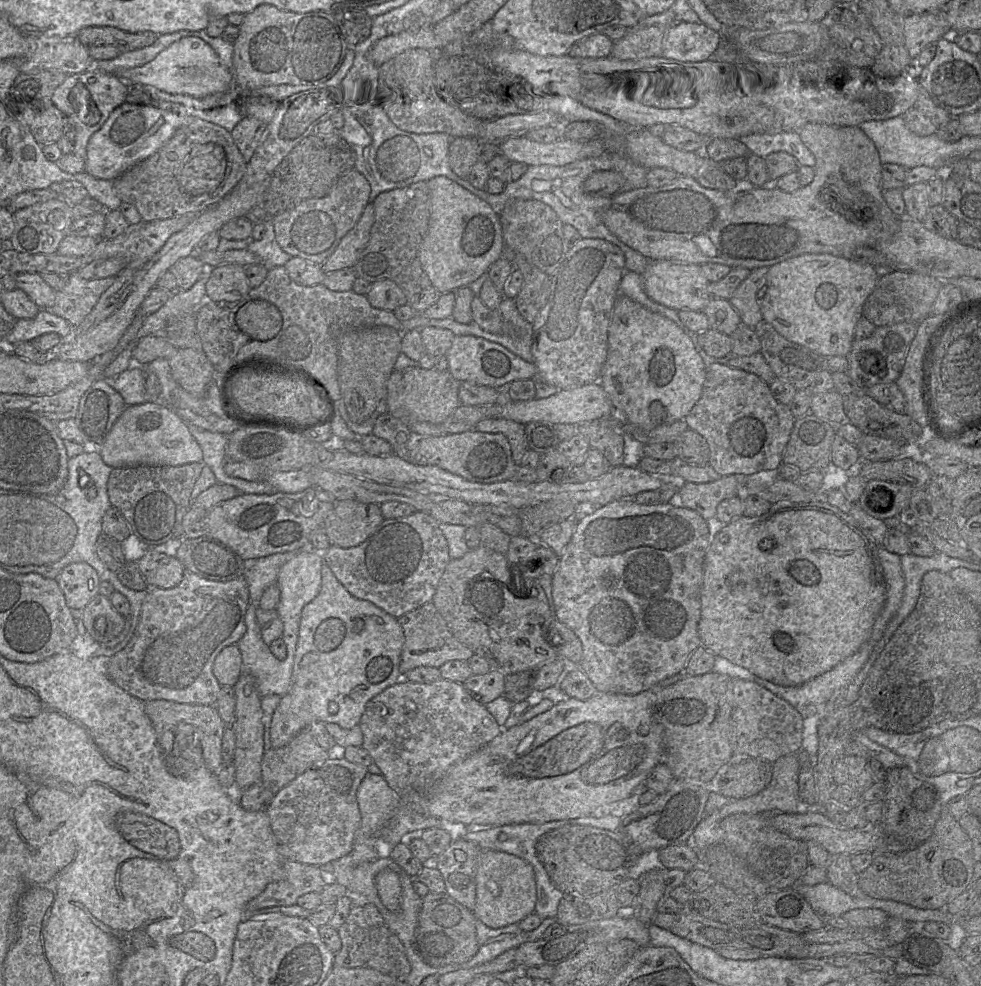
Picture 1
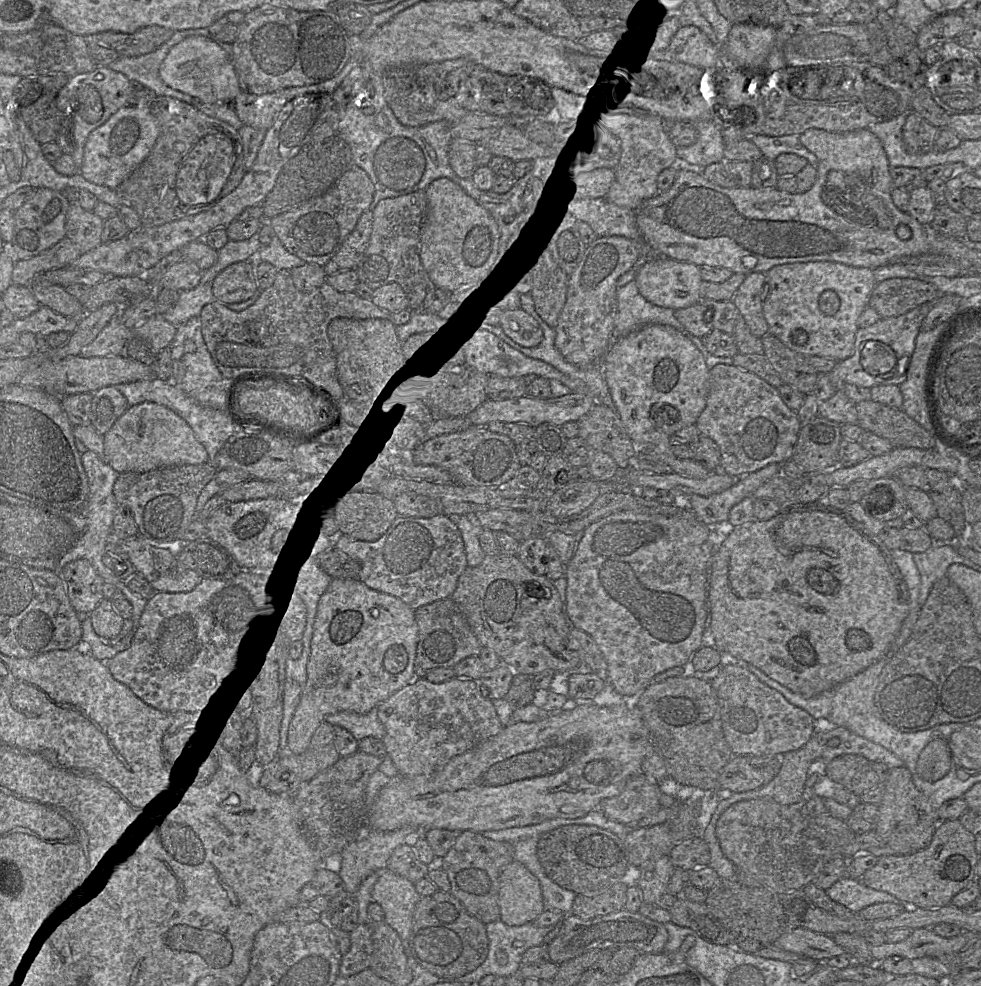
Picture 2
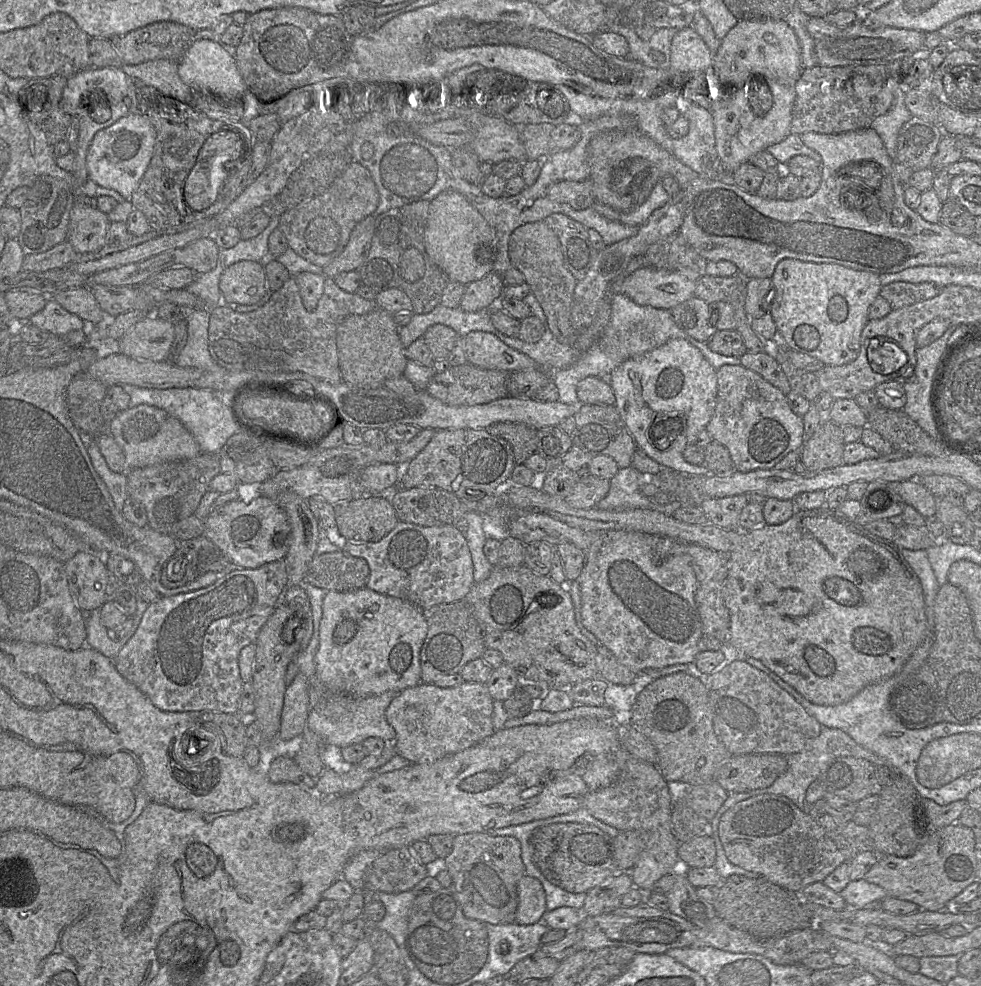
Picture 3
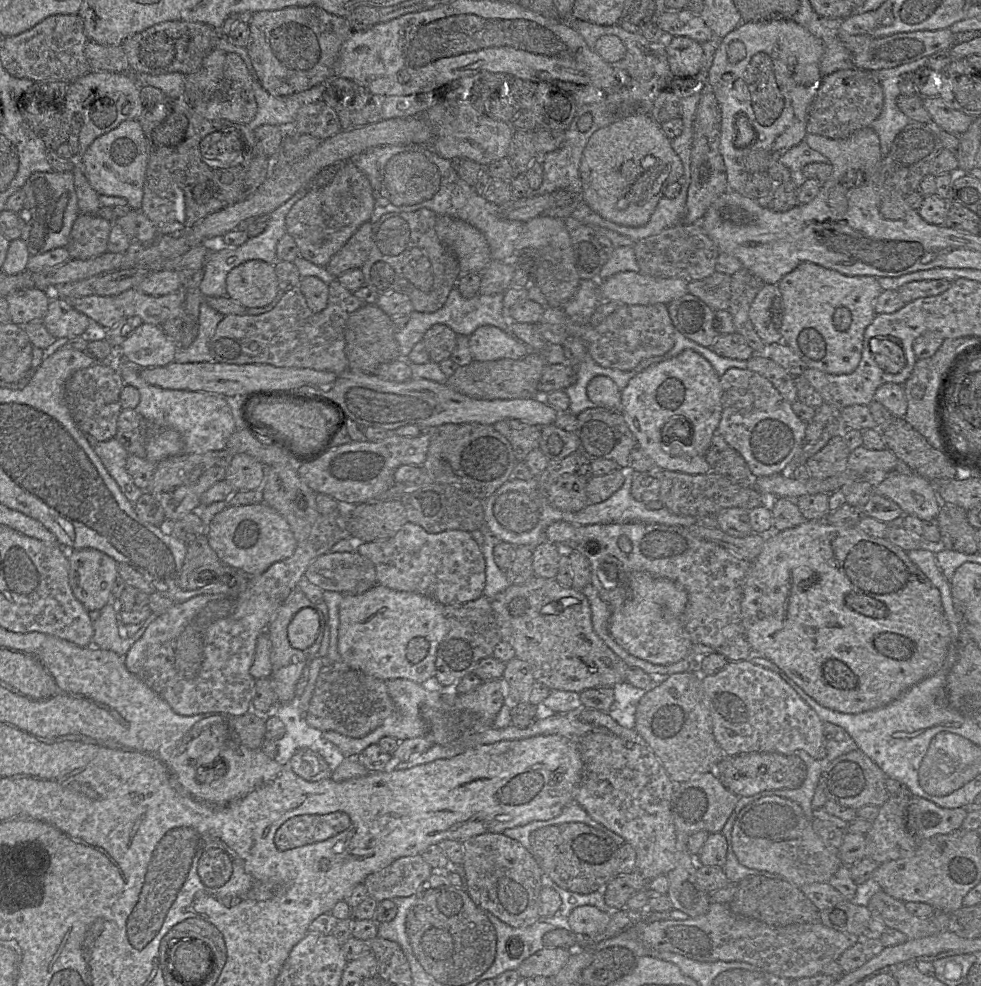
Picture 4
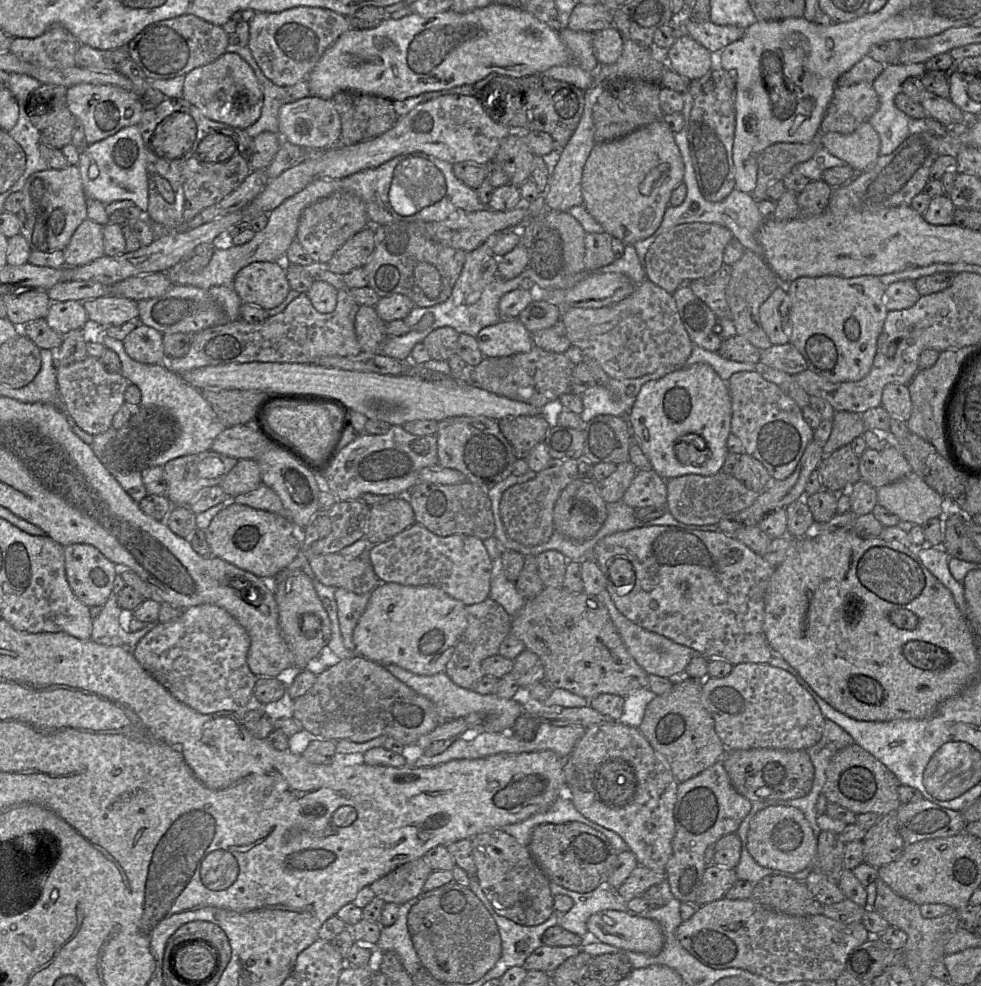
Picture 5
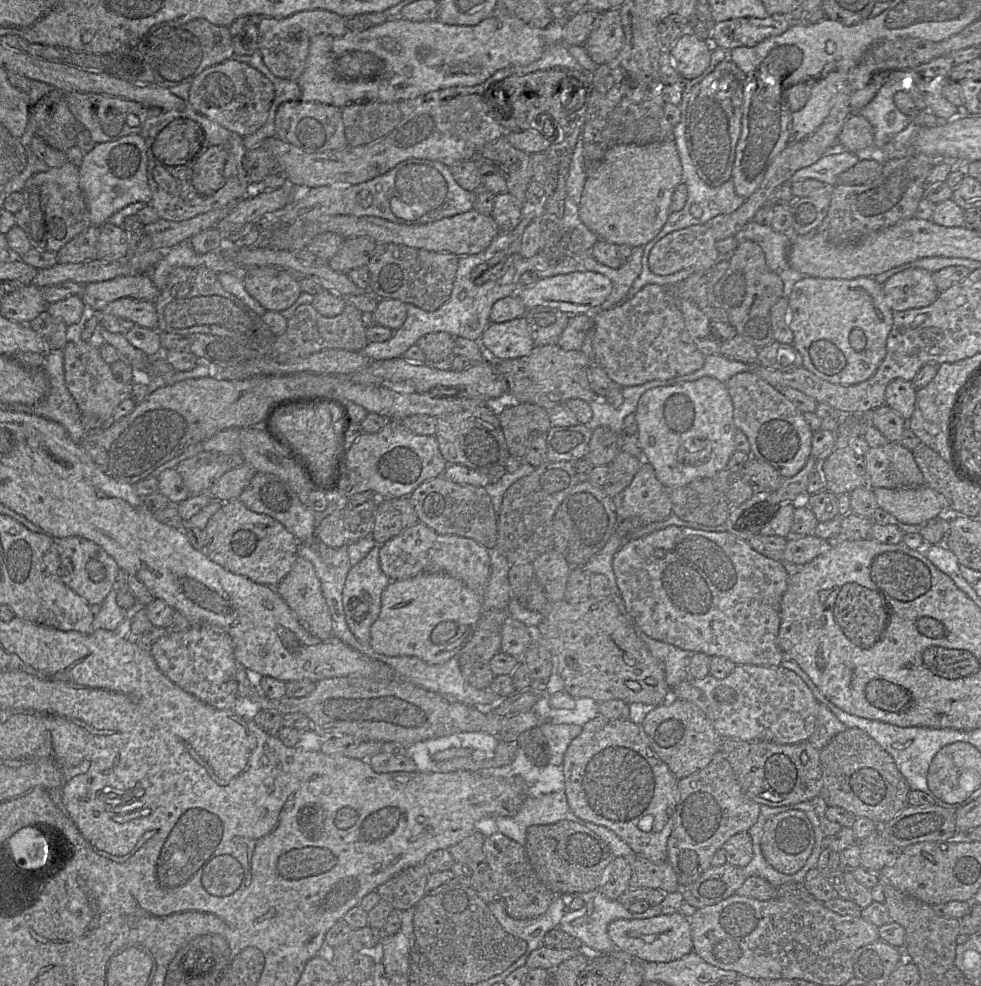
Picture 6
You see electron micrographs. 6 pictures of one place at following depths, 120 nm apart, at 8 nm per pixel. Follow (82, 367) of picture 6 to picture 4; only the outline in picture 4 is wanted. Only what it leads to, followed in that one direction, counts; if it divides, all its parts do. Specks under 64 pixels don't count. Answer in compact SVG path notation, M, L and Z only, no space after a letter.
M96 362L73 373L65 386L65 400L77 427L93 436L98 442L115 437L117 420L122 411L120 392L124 387L122 377L112 364Z

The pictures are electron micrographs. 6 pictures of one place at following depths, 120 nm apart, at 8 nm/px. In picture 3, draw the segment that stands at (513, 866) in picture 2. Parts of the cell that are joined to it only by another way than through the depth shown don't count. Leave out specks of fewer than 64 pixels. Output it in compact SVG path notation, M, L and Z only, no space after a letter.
M524 875L517 885L518 905L515 923L531 925L543 921L546 913L546 894L542 884L535 878Z

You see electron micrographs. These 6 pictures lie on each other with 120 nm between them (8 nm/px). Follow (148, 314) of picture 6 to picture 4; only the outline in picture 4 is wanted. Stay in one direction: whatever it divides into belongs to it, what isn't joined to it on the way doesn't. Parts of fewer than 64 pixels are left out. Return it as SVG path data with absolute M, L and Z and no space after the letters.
M90 295L69 301L76 310L88 316L91 322L96 322L105 329L126 318L116 306L115 297Z

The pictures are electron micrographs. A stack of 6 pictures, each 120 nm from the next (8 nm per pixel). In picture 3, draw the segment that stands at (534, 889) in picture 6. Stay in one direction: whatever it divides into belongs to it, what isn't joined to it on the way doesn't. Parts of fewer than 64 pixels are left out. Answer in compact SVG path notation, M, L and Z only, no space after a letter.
M489 833L456 835L453 850L444 859L453 881L453 889L467 918L494 925L515 922L517 885L526 875L521 844L515 837L495 837Z

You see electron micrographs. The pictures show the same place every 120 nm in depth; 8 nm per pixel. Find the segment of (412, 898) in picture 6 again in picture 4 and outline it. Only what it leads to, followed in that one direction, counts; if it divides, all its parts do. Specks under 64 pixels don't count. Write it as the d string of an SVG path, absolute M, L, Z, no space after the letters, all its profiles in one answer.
M420 854L405 856L368 875L363 884L368 895L380 902L416 894L432 872L432 867Z

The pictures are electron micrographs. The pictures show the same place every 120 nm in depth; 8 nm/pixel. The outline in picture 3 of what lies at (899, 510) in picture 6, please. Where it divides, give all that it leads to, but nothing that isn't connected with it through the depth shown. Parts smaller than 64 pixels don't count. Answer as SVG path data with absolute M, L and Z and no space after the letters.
M918 479L889 483L906 505L912 506L925 519L936 513L935 497Z

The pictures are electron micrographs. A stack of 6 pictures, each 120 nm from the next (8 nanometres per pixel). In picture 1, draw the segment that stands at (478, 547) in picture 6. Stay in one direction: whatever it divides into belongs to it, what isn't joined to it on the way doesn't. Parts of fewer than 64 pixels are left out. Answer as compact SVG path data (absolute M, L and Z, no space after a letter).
M424 512L384 519L362 544L351 548L331 545L322 555L324 564L352 596L373 603L395 618L432 602L445 568L451 561L440 524Z

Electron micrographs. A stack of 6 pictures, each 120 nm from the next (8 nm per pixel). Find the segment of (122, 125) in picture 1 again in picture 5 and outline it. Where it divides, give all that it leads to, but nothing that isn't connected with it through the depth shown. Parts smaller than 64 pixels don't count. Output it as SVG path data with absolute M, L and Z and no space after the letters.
M138 125L127 126L112 136L89 144L80 153L78 168L86 198L93 198L105 205L113 201L130 200L146 214L148 208L146 153Z

